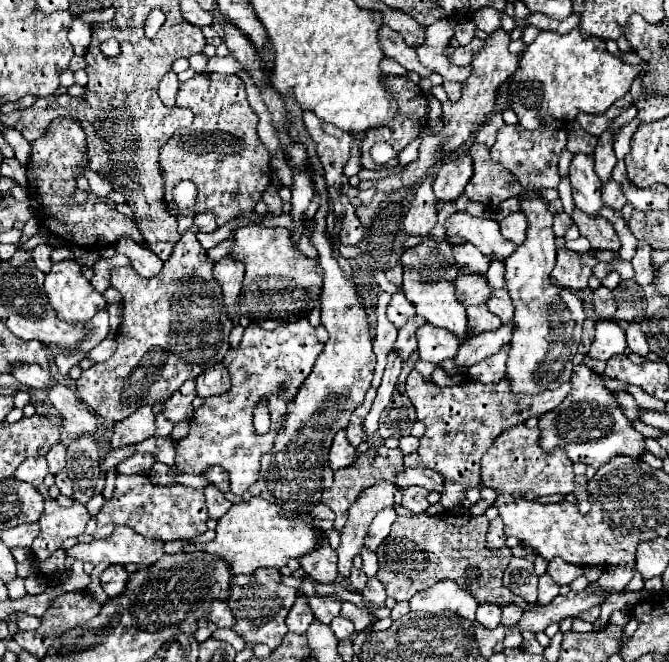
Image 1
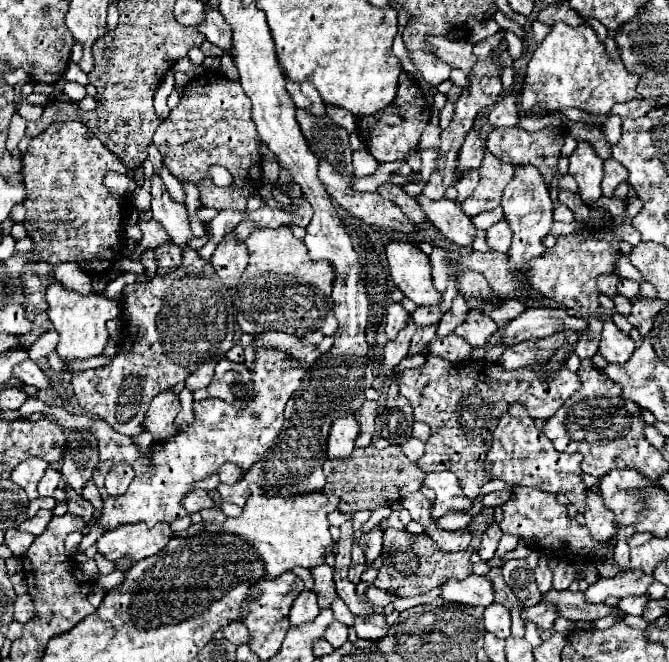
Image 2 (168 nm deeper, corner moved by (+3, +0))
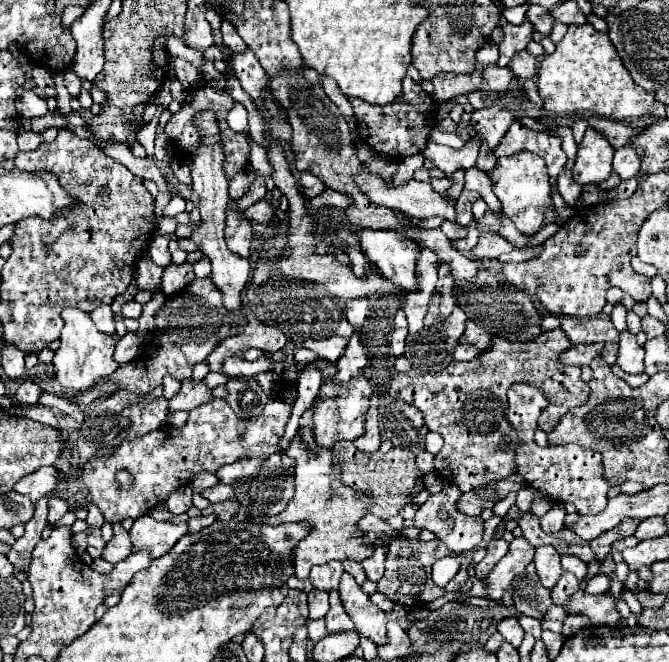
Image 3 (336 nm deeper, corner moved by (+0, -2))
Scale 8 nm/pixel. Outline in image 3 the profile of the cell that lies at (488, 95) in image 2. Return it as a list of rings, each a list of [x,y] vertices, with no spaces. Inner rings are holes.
[[[527,20],[521,26],[505,24],[503,34],[505,34],[505,38],[499,44],[499,60],[497,62],[503,62],[503,66],[509,66],[511,58],[531,42],[533,26]]]

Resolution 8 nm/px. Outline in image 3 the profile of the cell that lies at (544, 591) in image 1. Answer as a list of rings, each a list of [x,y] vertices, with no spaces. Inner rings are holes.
[[[539,546],[535,550],[533,562],[537,566],[537,574],[541,578],[541,584],[551,590],[563,572],[561,564],[559,564],[559,552],[553,546]]]

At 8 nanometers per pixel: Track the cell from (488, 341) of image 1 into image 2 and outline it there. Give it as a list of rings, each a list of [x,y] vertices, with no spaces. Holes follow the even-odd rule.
[[[526,308],[504,330],[496,332],[492,336],[492,340],[484,348],[474,348],[470,358],[472,360],[484,358],[484,354],[496,342],[518,344],[518,342],[532,340],[532,338],[548,338],[548,336],[552,336],[556,332],[564,332],[564,330],[584,332],[586,328],[588,328],[588,322],[584,318],[574,318],[564,308],[558,308],[558,310],[552,310],[552,308]]]

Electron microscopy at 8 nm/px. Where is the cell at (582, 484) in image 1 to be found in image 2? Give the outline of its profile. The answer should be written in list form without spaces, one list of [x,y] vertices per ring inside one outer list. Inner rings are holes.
[[[588,492],[586,498],[586,528],[590,530],[592,538],[598,542],[608,542],[612,540],[612,536],[616,534],[616,520],[614,520],[614,512],[608,510],[602,502],[602,498],[594,492]]]

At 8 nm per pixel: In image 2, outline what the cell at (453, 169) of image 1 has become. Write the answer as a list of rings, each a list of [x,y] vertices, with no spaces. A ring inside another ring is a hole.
[[[472,128],[466,136],[466,142],[464,142],[464,146],[460,150],[460,158],[458,158],[458,168],[462,170],[462,174],[468,170],[480,168],[484,152],[486,152],[486,138],[480,134],[480,130]]]

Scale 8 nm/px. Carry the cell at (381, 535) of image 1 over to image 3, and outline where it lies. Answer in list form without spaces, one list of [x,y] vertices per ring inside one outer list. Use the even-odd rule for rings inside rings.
[[[375,544],[373,556],[371,558],[365,558],[361,564],[365,568],[367,578],[373,580],[373,582],[377,582],[383,576],[383,570],[385,570],[385,550],[383,550],[383,546],[381,544]]]

